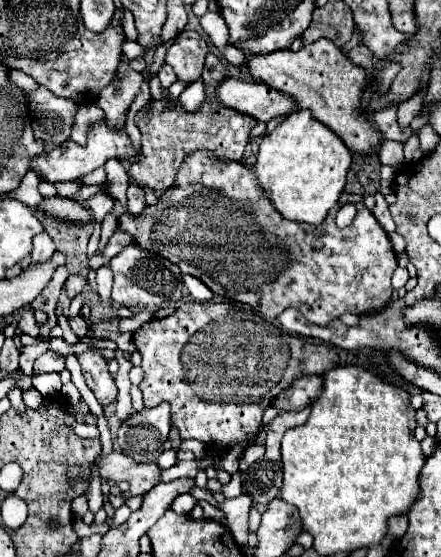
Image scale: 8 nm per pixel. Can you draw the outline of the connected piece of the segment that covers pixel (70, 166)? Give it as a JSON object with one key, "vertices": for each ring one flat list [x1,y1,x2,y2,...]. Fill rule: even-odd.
{"vertices":[[97,122,89,130,87,146,79,146,75,142,65,142,63,146,57,146,51,152,43,152,37,158,33,158,31,168,43,182,63,182,63,180,77,180,81,176,91,174,95,168,103,166,109,158,125,160,125,158,133,158,133,154,135,154,133,146,131,146,131,140,127,138,125,130,121,130,121,132,109,130,105,122]]}

